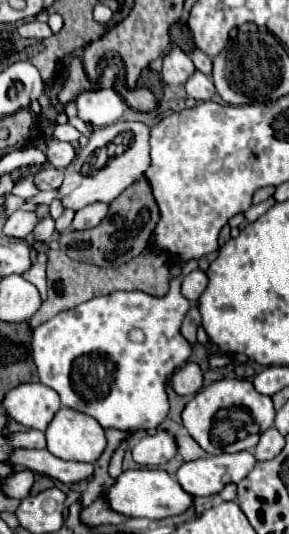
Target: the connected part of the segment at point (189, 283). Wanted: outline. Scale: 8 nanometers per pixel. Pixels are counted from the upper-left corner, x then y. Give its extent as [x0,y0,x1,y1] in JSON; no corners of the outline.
[182,270,208,302]

